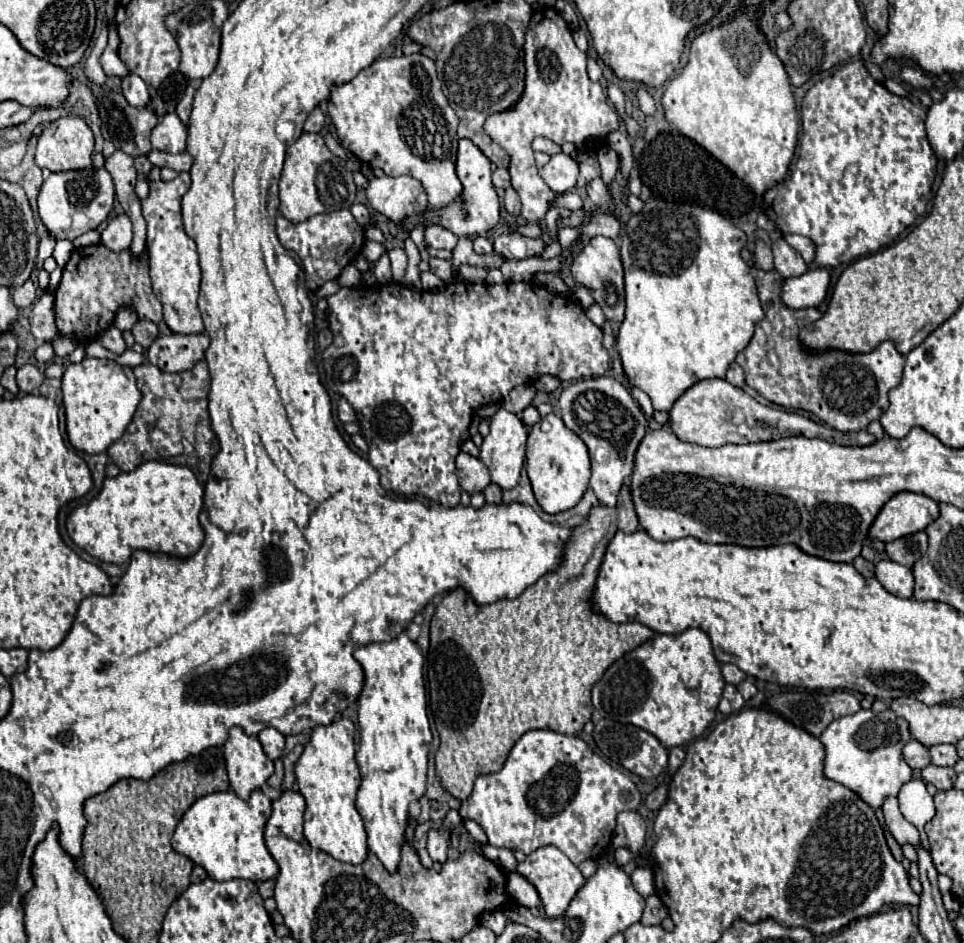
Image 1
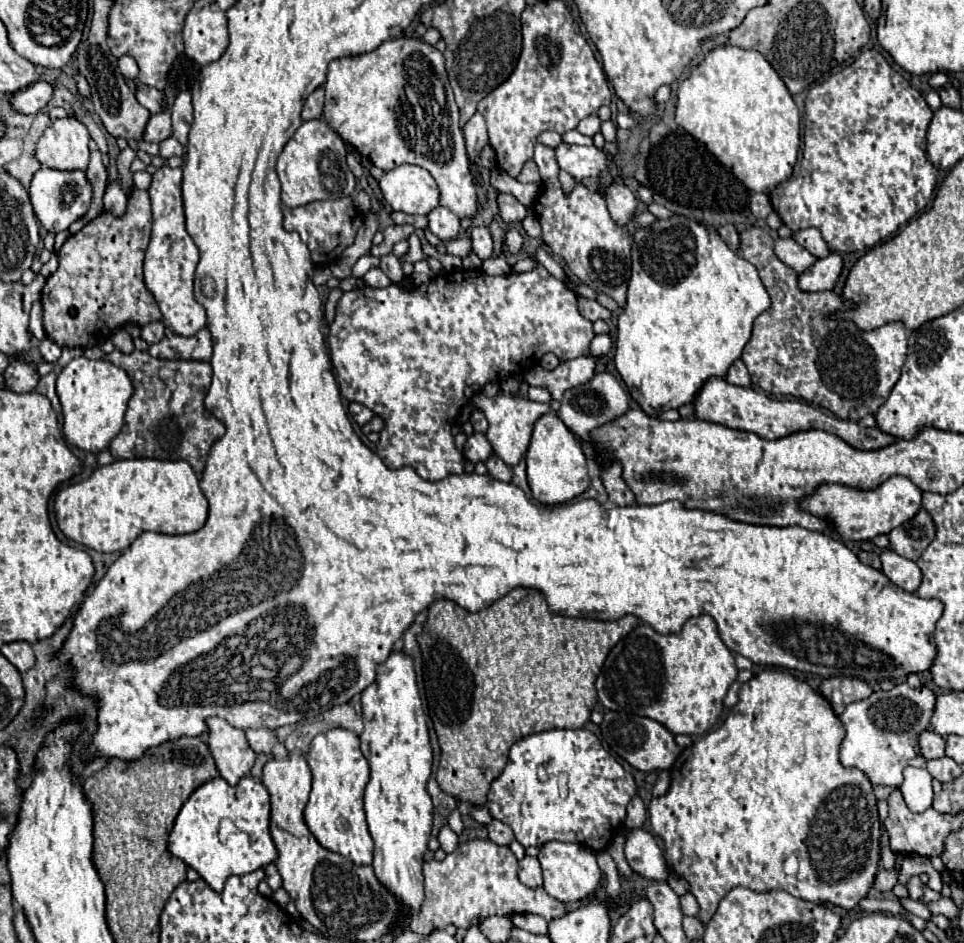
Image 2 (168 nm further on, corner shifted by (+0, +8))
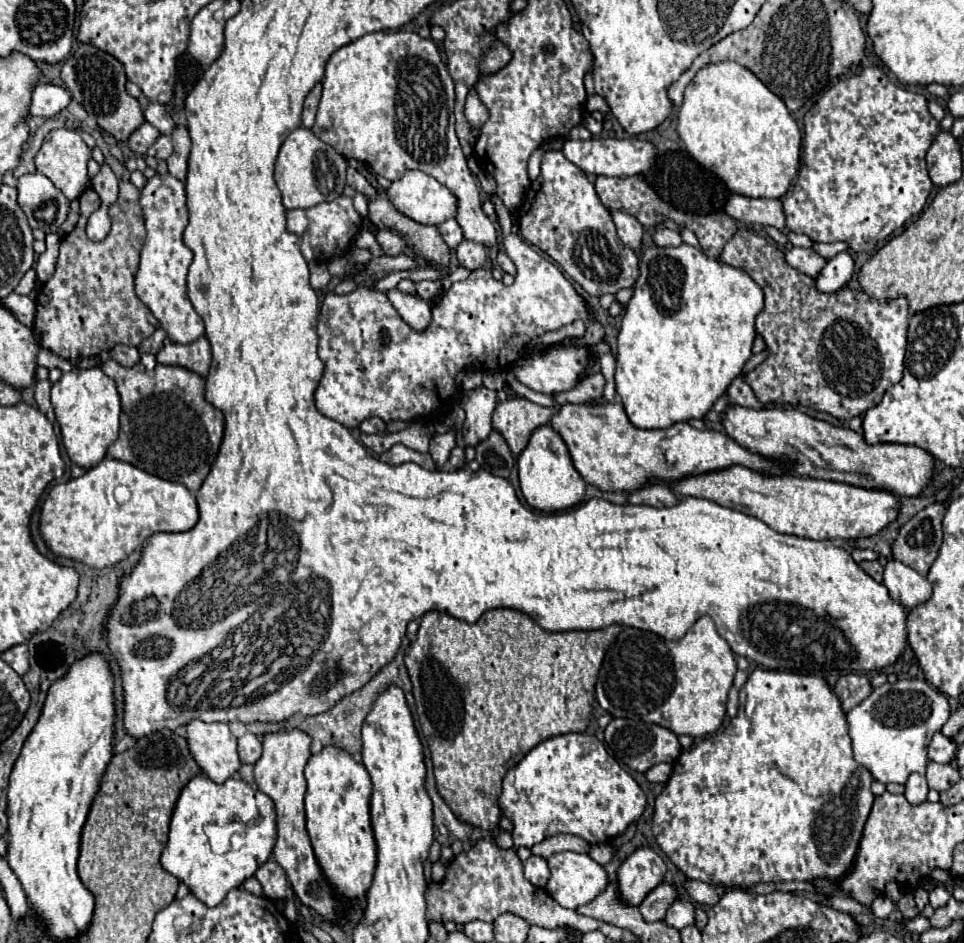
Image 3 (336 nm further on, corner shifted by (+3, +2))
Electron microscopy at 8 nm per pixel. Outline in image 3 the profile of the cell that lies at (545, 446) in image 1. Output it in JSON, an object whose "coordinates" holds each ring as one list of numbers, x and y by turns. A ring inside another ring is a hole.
{"coordinates":[[540,426,530,436,528,446,518,456,518,478,520,478,520,490,526,502,532,508,542,512,544,508,552,508,552,512,572,508,582,502,586,492,586,482,574,468,564,440,550,426]]}

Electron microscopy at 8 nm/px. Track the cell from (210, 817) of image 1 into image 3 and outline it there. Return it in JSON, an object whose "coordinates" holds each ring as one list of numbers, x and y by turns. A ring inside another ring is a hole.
{"coordinates":[[198,774,182,788,178,796,178,802,174,806,174,814,170,820,170,838,166,848,162,850,160,864,166,872,176,876,180,882,184,882,188,890,206,906,216,906,224,900,224,896,230,890,242,886,244,880,254,876,254,872,270,858,274,842,276,842,276,812,274,812,274,802,266,794,250,788,240,778,228,778,224,784,216,784,204,774],[236,818,244,824,254,820,264,822,262,848,244,848,244,844,236,842,230,852,214,854,210,850,210,844,202,826,214,824,214,822,224,824]]}

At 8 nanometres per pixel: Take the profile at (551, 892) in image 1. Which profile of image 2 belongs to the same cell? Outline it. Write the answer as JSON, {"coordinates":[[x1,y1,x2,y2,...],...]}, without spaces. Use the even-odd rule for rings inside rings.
{"coordinates":[[545,842,539,848,539,862,543,868,545,890,559,902,579,902,591,896,601,880,601,870,595,860,595,852,583,844,567,844,567,842]]}

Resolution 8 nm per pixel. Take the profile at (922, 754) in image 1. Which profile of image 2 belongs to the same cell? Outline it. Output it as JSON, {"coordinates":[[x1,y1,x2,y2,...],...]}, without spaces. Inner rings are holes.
{"coordinates":[[925,730,919,736,919,750,925,760,943,758,945,756,945,740,939,734,935,734,933,730]]}

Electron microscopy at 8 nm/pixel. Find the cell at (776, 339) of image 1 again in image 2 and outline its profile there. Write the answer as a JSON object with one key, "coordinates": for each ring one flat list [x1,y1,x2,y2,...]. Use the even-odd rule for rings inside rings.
{"coordinates":[[761,228,741,232,741,248,737,254,757,268,771,296,771,308,757,316,751,340,741,356,751,374,751,382,773,394,819,404,841,420,861,420,875,414,899,380,907,354,905,326,891,322,863,332,849,320,829,320,827,314,831,310,843,310,851,304,833,292,801,292,797,288,797,272,775,256,773,238]]}

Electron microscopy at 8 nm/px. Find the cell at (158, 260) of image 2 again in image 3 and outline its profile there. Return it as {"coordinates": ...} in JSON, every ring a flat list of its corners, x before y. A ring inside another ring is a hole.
{"coordinates":[[170,174,152,176,140,192,140,206,144,210,148,236,136,272,136,296,150,308,170,340,176,344,192,344,204,334,204,322,186,296,186,274,192,252,182,242,182,232,188,224,184,182]]}

